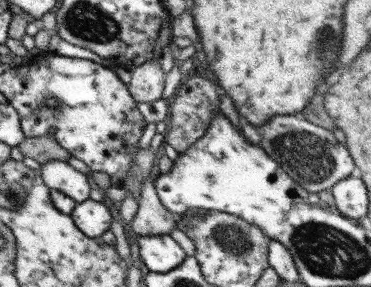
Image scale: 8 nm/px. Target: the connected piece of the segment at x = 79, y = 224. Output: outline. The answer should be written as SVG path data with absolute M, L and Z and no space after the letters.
M89 198L76 203L68 216L77 230L89 238L100 237L105 231L109 231L113 219L110 209Z

